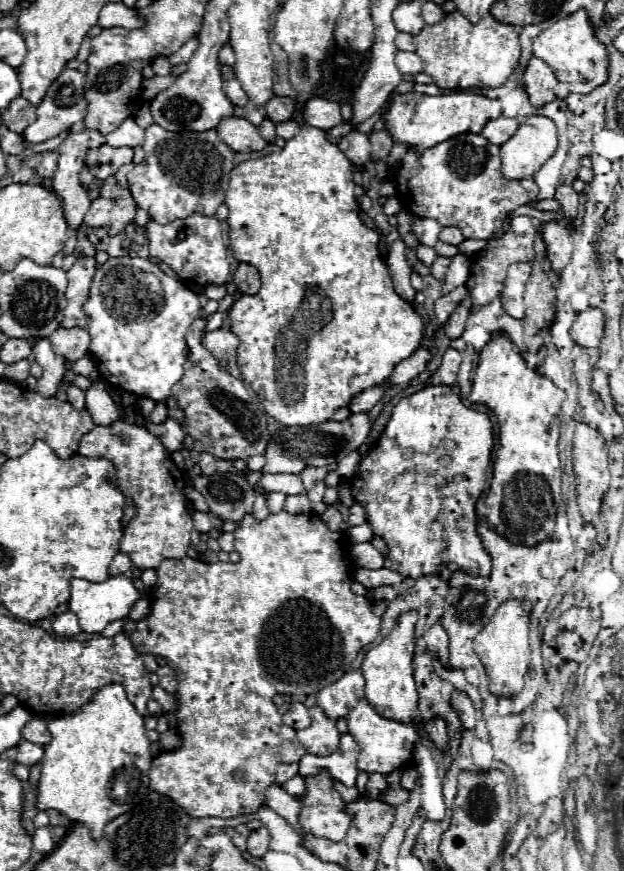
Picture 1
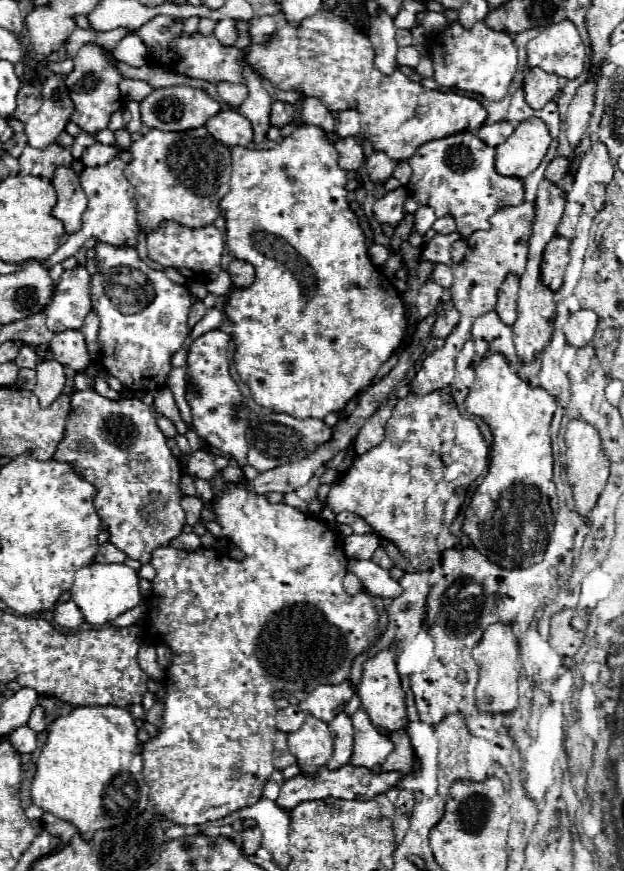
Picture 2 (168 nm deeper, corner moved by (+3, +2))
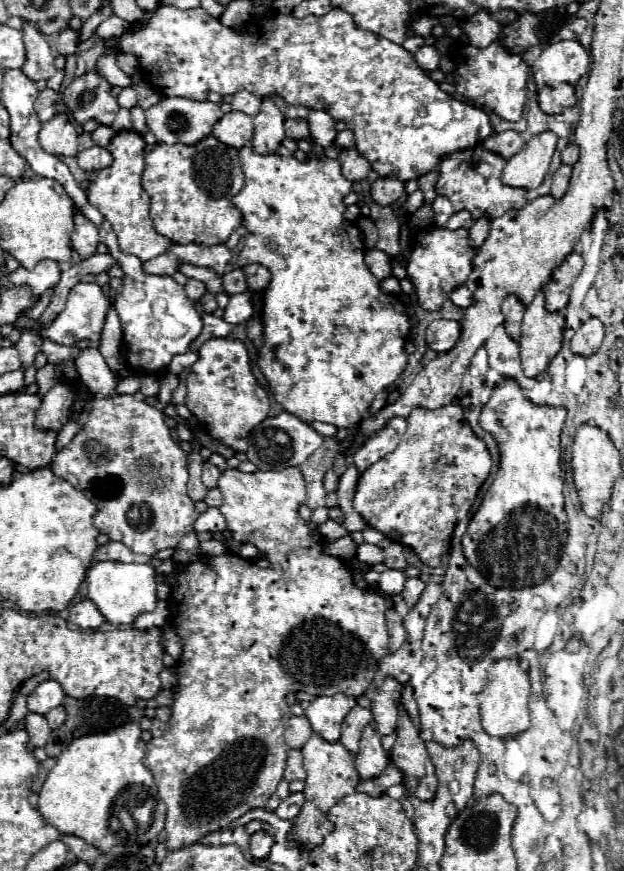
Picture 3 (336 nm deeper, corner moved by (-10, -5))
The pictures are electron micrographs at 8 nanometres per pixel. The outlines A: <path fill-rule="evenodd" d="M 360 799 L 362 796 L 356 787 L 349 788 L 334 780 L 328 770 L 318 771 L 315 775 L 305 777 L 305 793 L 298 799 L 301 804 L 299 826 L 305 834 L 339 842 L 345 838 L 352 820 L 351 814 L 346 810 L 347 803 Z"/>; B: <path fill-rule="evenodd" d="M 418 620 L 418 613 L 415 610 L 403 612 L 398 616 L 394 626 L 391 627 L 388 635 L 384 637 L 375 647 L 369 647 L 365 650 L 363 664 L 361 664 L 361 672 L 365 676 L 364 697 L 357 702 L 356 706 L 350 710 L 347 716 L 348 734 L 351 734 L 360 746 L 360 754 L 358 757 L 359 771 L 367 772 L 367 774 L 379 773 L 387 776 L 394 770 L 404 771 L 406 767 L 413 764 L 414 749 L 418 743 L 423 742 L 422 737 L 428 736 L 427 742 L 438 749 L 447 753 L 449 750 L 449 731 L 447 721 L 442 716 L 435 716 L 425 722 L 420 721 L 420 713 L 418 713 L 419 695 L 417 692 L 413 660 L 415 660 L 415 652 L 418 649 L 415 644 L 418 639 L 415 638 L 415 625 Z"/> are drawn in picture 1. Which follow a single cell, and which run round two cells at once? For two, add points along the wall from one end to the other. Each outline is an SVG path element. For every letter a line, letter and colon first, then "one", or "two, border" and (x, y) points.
A: two, border (334, 780), (333, 784), (337, 792), (346, 803)
B: two, border (363, 697), (386, 717), (399, 721), (419, 721)

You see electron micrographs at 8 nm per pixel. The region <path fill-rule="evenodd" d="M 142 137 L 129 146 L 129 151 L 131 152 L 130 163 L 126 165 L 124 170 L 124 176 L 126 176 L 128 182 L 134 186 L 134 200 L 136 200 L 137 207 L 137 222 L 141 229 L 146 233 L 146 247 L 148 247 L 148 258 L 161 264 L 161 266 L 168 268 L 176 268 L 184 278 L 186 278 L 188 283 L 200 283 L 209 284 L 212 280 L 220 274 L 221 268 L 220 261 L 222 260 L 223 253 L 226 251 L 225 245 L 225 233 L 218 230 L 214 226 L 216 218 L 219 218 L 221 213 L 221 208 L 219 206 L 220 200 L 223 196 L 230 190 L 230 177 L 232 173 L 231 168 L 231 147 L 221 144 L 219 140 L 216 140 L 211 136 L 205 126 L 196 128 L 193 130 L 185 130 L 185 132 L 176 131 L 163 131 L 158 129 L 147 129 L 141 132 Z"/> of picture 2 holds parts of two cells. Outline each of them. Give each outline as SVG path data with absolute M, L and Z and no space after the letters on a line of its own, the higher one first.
M205 126L185 132L147 129L129 146L130 163L124 176L134 186L137 222L146 233L162 222L172 221L185 228L202 228L219 218L220 200L230 190L231 147L211 136Z
M162 222L146 236L148 258L168 268L176 268L188 283L209 284L220 274L220 261L226 251L225 233L214 224L202 228L185 228L177 222Z

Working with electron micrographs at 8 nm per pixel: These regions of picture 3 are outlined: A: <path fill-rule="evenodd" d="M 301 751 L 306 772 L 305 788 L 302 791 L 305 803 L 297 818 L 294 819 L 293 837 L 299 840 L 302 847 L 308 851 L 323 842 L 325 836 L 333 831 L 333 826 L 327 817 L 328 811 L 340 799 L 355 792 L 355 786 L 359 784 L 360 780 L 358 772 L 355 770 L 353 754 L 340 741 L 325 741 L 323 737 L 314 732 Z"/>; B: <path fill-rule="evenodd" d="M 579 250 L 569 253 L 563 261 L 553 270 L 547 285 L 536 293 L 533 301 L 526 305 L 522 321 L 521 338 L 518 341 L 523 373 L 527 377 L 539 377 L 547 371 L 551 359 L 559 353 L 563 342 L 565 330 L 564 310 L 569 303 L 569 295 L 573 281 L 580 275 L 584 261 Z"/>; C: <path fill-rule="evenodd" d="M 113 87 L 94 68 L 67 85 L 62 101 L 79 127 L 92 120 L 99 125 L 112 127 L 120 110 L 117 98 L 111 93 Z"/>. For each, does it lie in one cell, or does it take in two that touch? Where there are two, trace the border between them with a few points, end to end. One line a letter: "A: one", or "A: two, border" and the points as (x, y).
A: one
B: two, border (543, 290), (544, 306), (549, 310), (561, 311), (563, 313)
C: one

